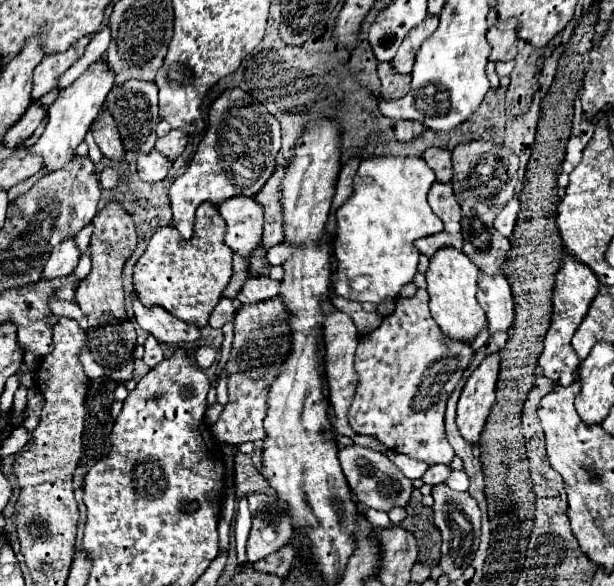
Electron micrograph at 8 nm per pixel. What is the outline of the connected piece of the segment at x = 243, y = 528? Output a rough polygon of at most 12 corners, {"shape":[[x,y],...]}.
{"shape":[[247,497],[239,501],[235,519],[235,543],[239,565],[249,563],[245,553],[251,513]]}

